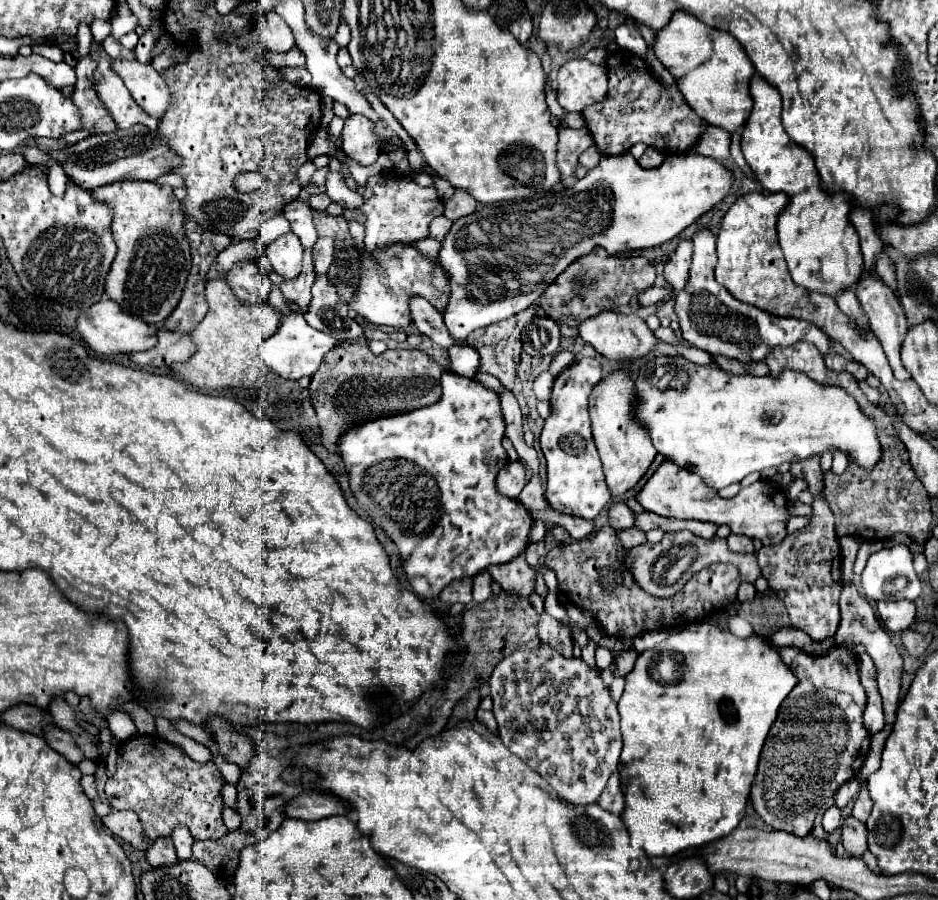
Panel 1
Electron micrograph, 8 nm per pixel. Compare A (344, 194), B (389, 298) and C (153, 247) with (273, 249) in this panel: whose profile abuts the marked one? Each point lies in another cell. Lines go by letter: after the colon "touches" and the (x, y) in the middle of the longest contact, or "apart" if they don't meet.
A: apart
B: apart
C: apart

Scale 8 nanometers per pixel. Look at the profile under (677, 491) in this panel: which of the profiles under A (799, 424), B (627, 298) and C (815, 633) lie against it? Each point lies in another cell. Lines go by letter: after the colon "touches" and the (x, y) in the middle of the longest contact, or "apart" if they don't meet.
A: touches (693, 472)
B: apart
C: touches (776, 544)

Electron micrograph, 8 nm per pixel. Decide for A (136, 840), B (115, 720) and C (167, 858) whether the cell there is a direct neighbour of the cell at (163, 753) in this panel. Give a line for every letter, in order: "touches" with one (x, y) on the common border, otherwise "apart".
A: touches (139, 821)
B: touches (129, 738)
C: touches (161, 837)

